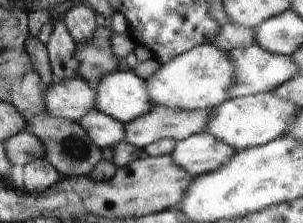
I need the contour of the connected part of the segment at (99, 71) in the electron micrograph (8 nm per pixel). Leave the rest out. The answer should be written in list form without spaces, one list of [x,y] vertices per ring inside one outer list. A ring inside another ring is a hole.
[[[104,26],[96,28],[90,40],[76,43],[74,56],[78,60],[78,75],[93,89],[98,88],[104,74],[118,71],[118,60],[110,42],[112,32]]]

